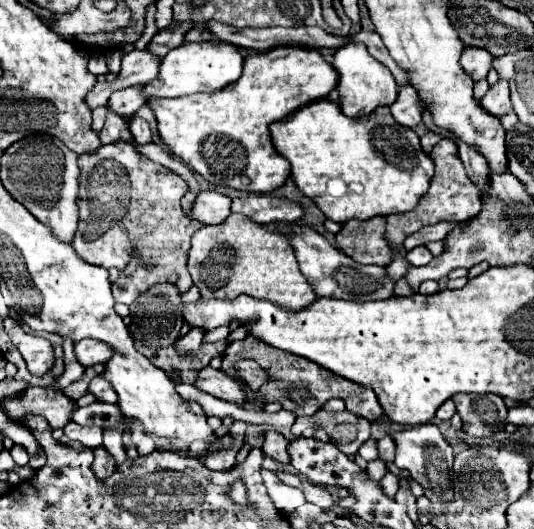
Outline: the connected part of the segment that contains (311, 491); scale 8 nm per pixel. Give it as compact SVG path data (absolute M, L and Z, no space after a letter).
M278 473L278 479L280 479L282 483L286 483L286 485L290 485L290 487L302 489L304 495L306 495L306 501L310 501L310 503L314 503L314 505L318 505L318 507L322 507L322 509L330 509L330 507L334 505L332 495L330 495L328 489L322 487L322 485L314 485L314 483L304 481L304 479L296 477L296 475L290 475L290 473Z

